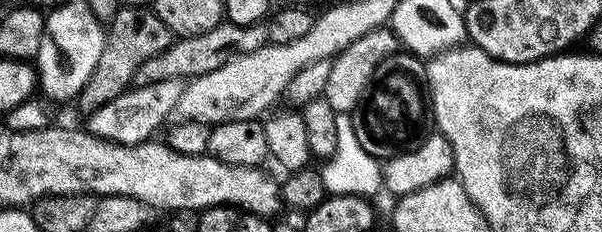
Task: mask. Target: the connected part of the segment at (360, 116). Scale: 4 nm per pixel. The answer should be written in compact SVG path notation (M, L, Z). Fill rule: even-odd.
M408 52L392 54L371 76L359 104L351 111L360 148L378 160L411 152L431 133L431 103L425 81L426 63Z

